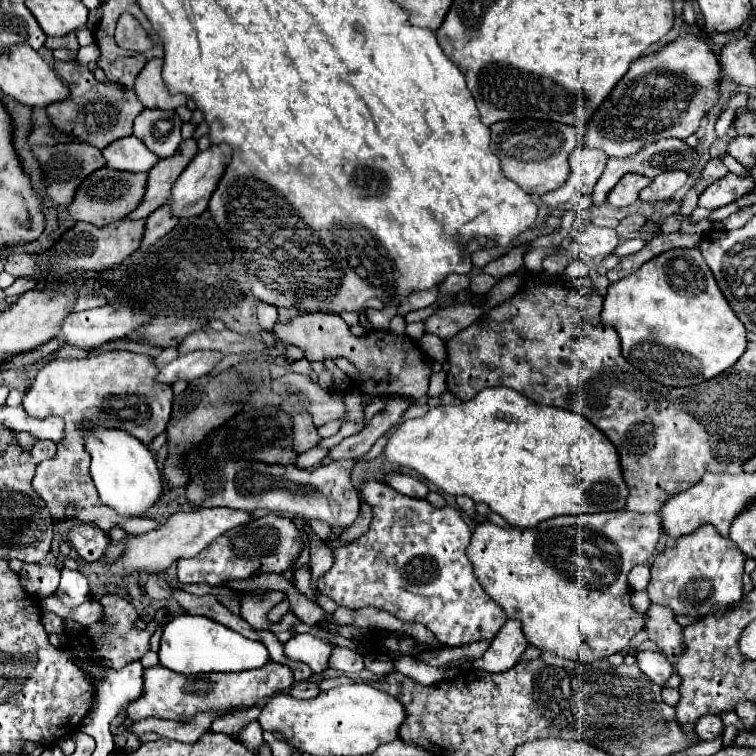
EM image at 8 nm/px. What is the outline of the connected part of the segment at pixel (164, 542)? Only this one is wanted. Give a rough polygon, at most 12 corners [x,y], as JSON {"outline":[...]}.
{"outline":[[247,511],[175,513],[131,537],[109,565],[113,577],[161,575],[195,557]]}

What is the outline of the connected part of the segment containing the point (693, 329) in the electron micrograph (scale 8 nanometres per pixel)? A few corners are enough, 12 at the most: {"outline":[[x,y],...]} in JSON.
{"outline":[[699,249],[611,283],[601,319],[669,387],[747,349]]}

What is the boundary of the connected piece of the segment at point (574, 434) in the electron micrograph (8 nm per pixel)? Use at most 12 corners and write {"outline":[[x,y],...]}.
{"outline":[[509,387],[383,457],[515,527],[623,509],[617,451]]}

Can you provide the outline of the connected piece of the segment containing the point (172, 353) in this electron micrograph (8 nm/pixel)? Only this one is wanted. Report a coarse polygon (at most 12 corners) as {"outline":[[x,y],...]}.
{"outline":[[177,347],[163,349],[153,363],[157,369],[165,367],[177,357]]}

